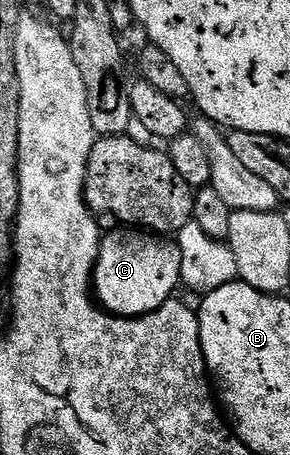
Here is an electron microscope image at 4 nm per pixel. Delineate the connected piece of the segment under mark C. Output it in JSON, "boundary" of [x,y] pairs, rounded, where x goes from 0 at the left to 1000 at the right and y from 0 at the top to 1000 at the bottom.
{"boundary":[[[407,499],[397,512],[379,512],[352,530],[352,541],[334,541],[331,571],[317,582],[317,644],[331,655],[334,668],[372,688],[390,688],[400,697],[490,697],[500,688],[524,686],[528,679],[548,679],[569,662],[590,659],[603,651],[600,633],[617,633],[628,613],[628,565],[614,558],[610,545],[586,538],[555,519],[534,516],[514,508],[479,508],[462,499]]]}

